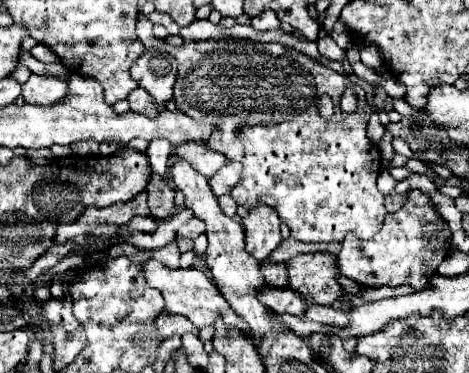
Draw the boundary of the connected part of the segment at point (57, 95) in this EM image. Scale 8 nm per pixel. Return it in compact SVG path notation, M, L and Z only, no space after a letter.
M31 76L23 84L23 98L29 104L39 104L39 106L51 106L53 102L59 102L65 98L67 92L67 80L51 78L51 76Z

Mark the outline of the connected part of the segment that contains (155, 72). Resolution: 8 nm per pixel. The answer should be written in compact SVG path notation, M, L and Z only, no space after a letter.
M147 48L131 66L131 76L143 86L157 104L167 104L173 98L177 78L177 60L159 48Z

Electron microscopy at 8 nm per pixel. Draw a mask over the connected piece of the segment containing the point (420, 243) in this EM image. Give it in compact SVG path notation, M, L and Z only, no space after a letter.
M413 190L397 214L387 214L381 230L371 240L359 240L349 234L343 240L343 248L339 252L341 274L369 288L379 286L413 286L415 290L425 288L425 276L437 274L437 266L443 262L445 252L429 252L425 240L421 238L423 222L441 224L441 216L433 210L431 200L421 190Z

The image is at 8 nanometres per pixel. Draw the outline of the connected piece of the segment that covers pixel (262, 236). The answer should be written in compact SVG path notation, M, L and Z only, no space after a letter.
M259 204L249 210L249 214L241 220L241 224L245 228L245 250L259 262L269 258L269 254L281 242L279 216L275 208Z

